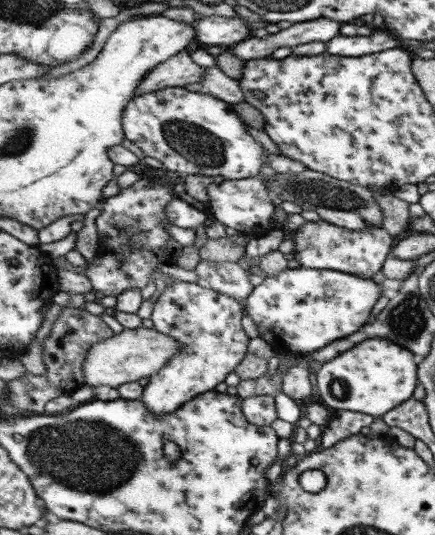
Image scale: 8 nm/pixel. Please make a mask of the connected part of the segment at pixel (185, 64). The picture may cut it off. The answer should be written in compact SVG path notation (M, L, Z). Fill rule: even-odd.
M192 47L171 55L166 61L156 64L144 79L136 84L131 97L167 87L183 87L200 81L203 68L196 65L189 56Z

